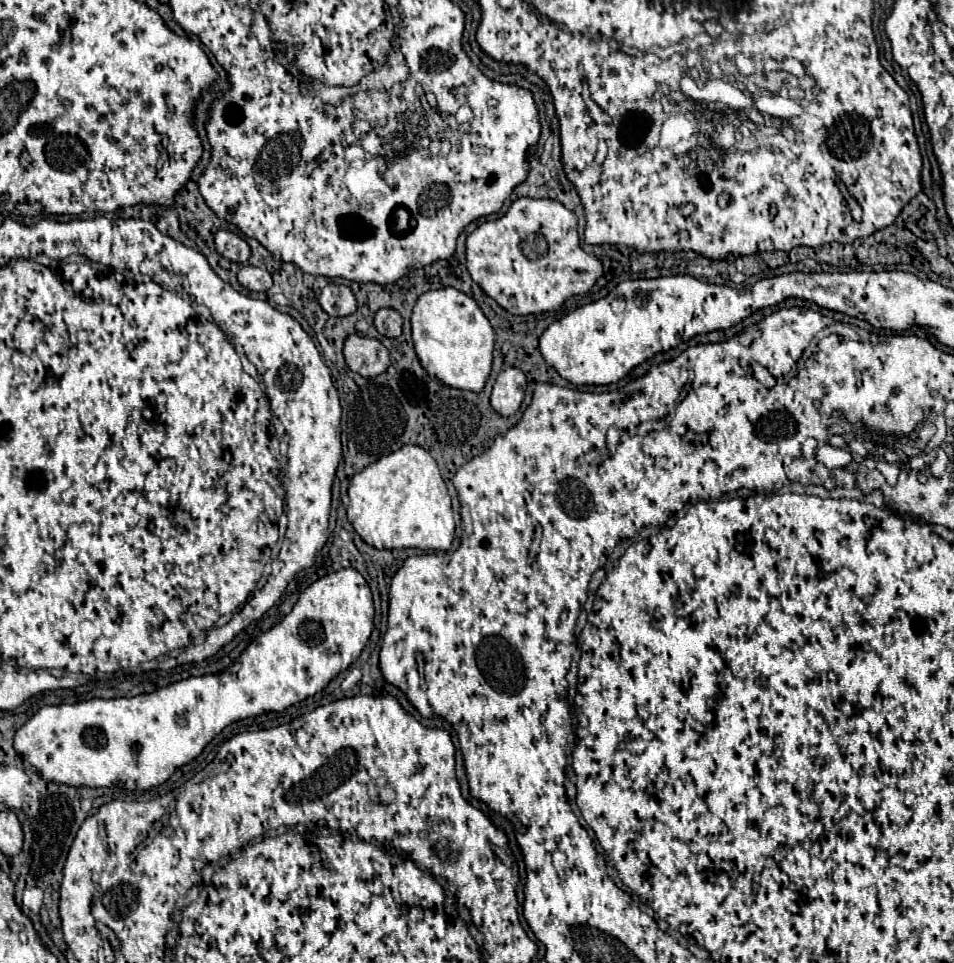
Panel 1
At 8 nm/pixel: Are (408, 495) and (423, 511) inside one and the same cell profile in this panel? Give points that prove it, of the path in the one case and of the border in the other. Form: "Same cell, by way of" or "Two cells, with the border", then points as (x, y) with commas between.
Same cell, by way of (415, 503)

